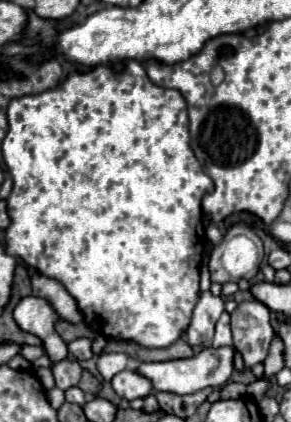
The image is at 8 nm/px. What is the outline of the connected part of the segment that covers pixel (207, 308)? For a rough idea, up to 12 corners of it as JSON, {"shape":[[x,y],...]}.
{"shape":[[203,292],[187,330],[187,342],[209,346],[223,298]]}

